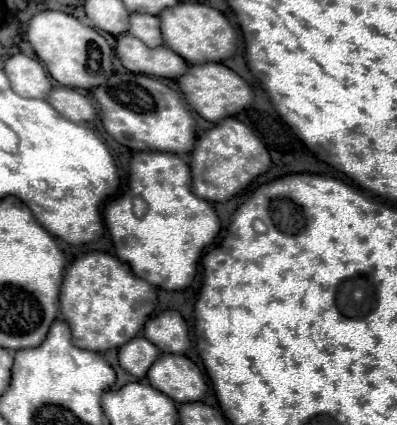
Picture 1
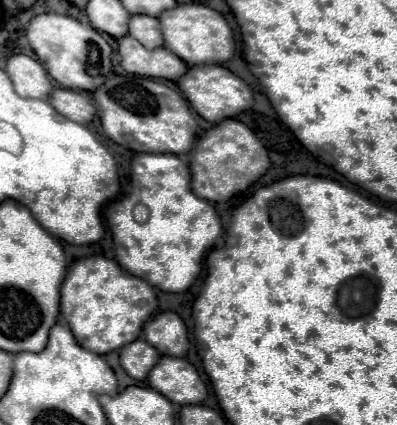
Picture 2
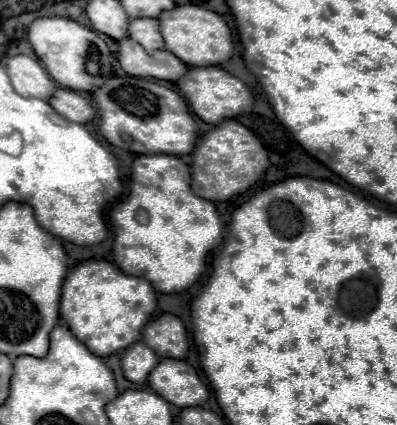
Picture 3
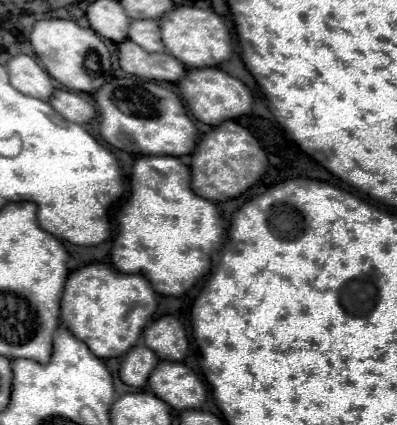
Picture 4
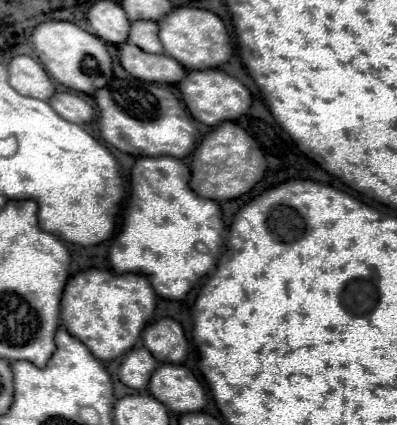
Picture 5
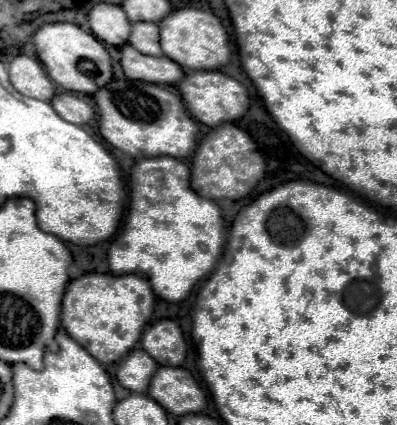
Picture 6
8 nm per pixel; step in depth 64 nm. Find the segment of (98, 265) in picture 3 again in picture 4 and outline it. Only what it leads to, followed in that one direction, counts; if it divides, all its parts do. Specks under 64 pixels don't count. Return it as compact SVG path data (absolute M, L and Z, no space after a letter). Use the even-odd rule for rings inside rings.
M88 264L72 272L62 294L62 322L102 360L126 354L156 310L156 292L140 274L120 274L106 264Z

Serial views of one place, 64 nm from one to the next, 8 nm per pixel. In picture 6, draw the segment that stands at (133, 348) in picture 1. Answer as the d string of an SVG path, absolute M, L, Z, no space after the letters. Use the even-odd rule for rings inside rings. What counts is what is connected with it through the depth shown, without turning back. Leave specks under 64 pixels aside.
M134 348L118 366L116 378L118 382L138 394L144 394L148 390L150 378L156 372L158 364L142 350L142 348Z

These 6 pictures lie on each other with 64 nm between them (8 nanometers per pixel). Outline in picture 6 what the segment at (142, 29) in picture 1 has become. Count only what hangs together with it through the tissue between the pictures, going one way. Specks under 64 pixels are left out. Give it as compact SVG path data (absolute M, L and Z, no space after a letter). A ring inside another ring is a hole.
M132 24L130 34L130 46L134 46L138 52L148 56L160 56L160 42L158 42L158 26L156 24Z

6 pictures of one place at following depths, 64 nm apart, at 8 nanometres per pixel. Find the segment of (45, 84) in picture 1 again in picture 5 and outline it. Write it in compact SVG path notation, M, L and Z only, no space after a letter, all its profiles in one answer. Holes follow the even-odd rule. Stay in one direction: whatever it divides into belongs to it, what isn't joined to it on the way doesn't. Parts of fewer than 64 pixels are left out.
M14 56L8 64L10 86L24 96L32 96L50 104L54 96L54 84L44 72L44 68L30 56Z

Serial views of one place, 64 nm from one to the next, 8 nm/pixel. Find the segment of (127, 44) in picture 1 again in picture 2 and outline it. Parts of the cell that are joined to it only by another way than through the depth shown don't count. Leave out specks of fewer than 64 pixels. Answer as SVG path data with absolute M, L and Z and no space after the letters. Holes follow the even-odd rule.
M132 36L118 40L118 56L120 66L134 76L164 78L176 82L180 76L184 76L184 72L188 72L188 64L184 64L174 52L168 52L168 48L146 50Z

